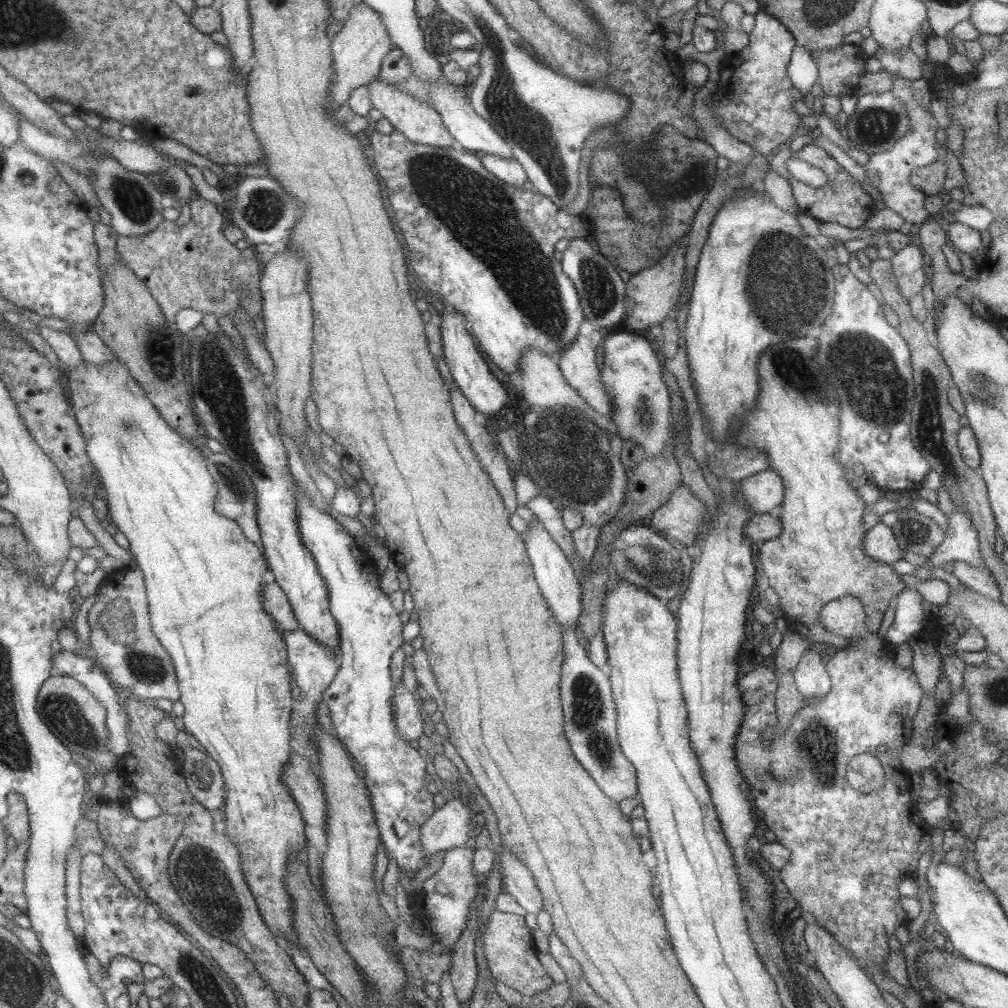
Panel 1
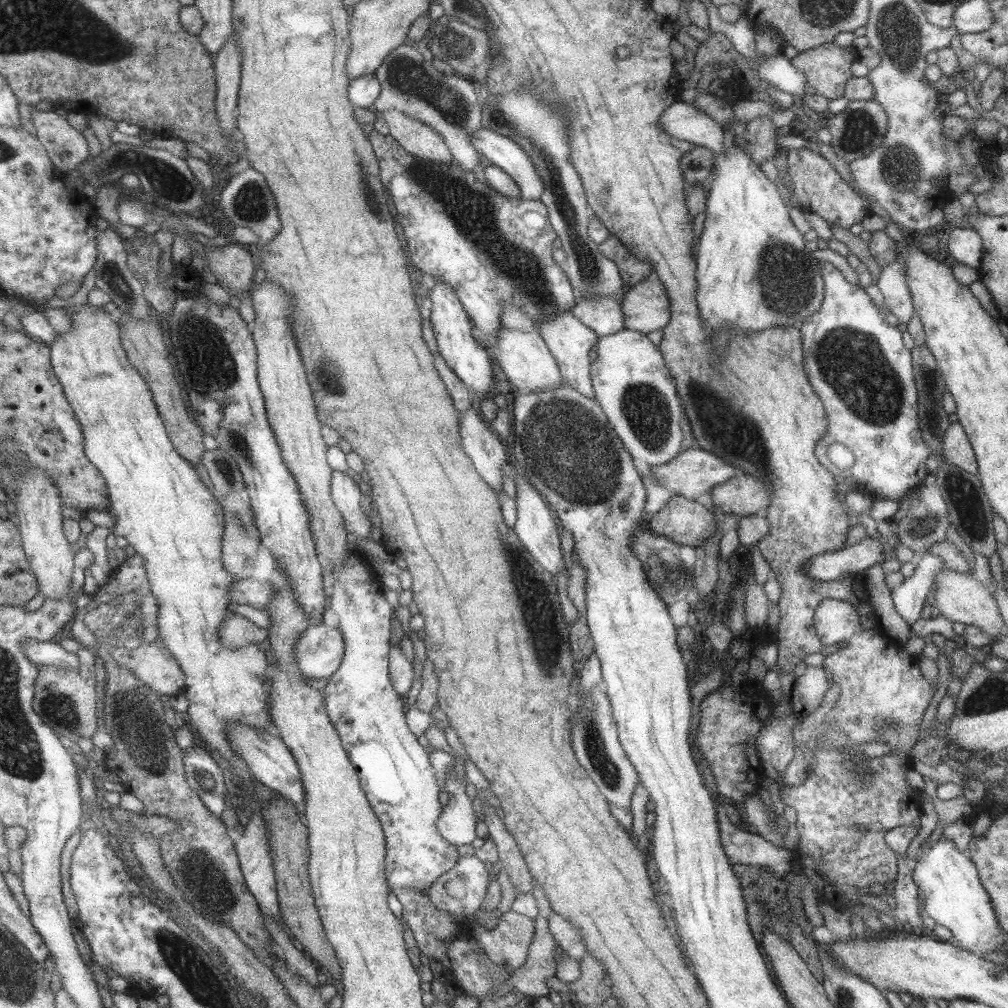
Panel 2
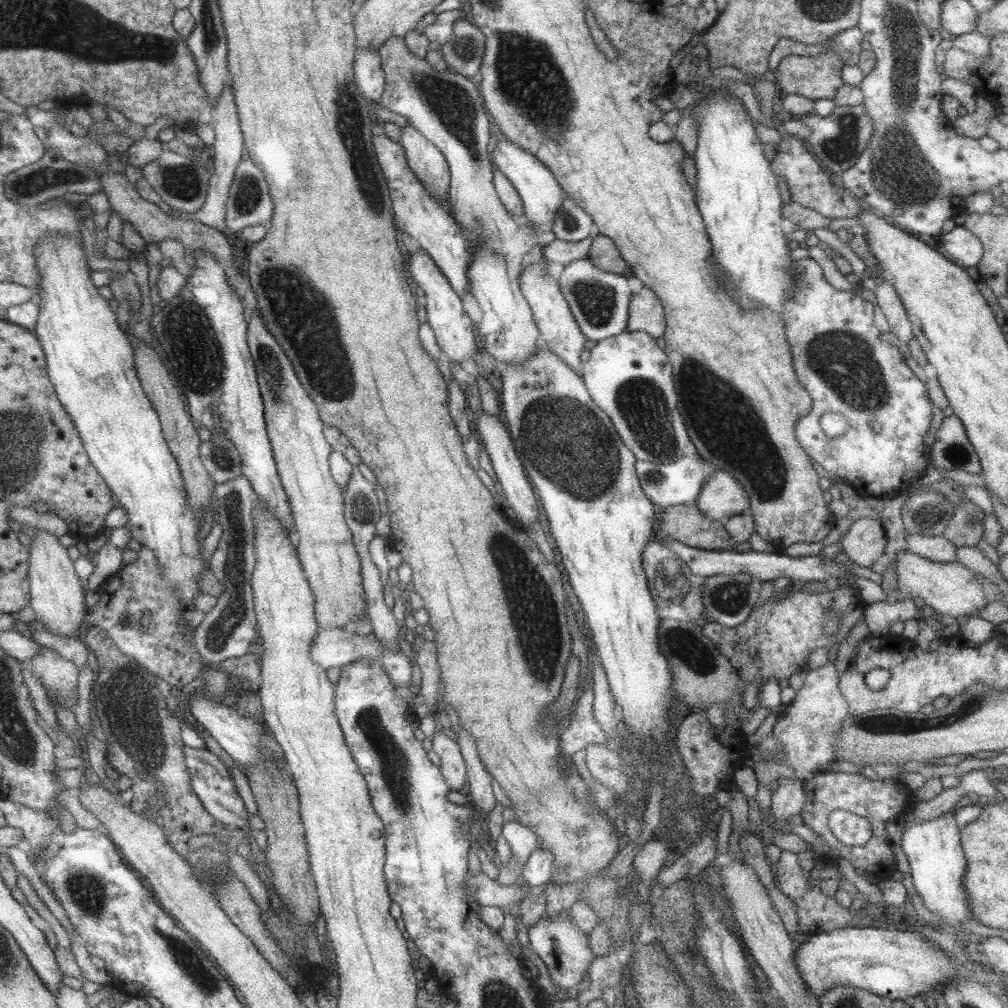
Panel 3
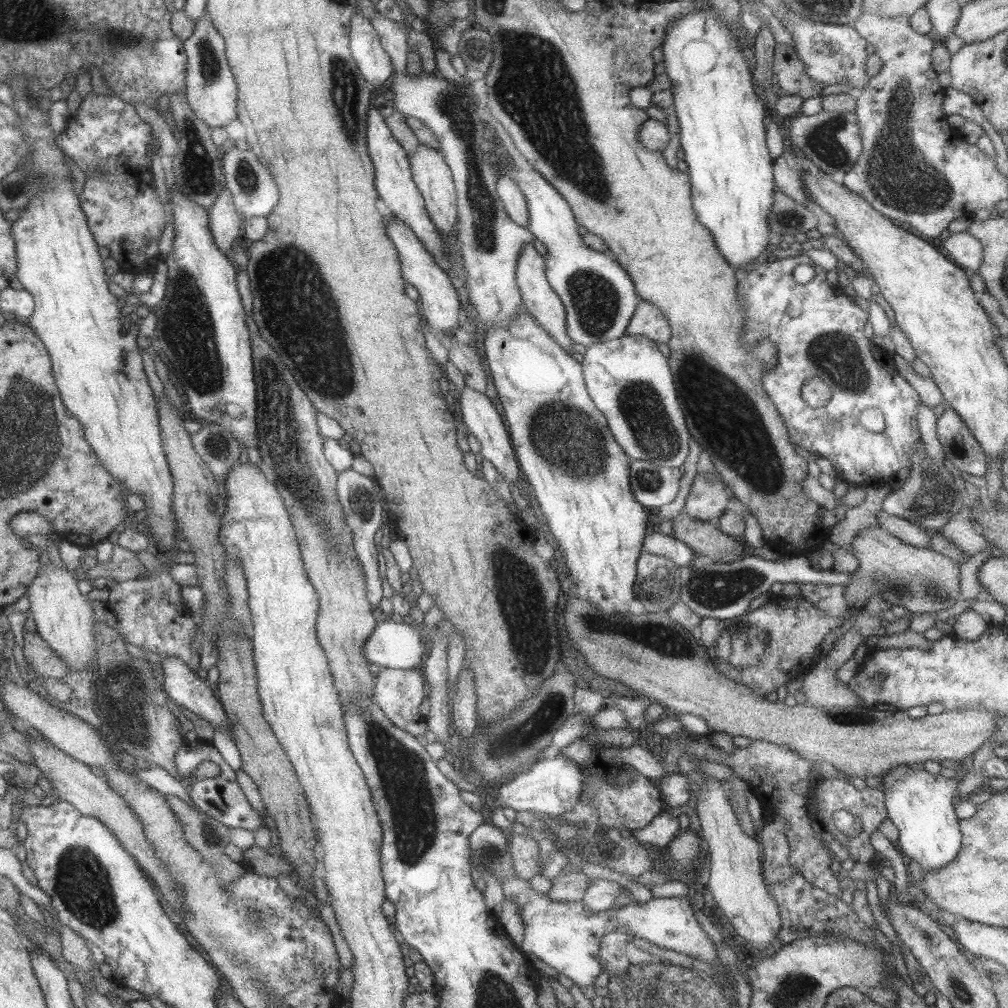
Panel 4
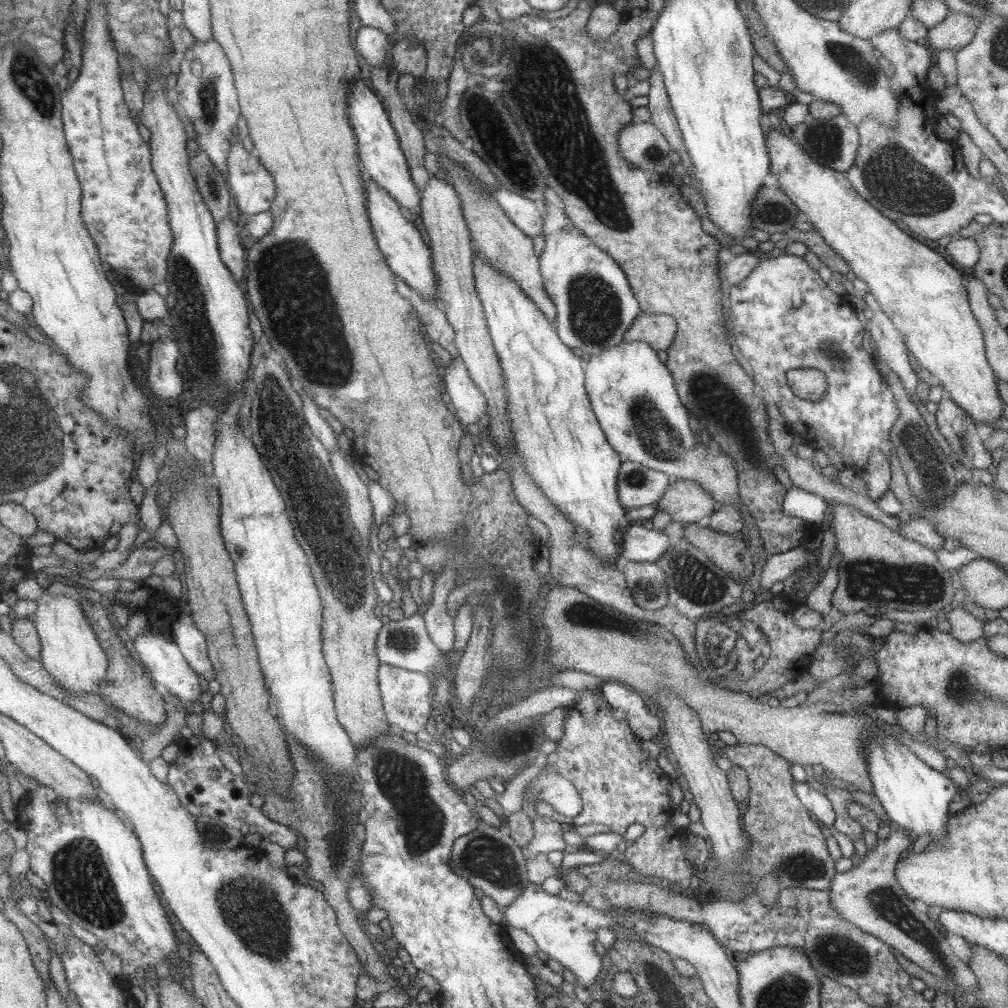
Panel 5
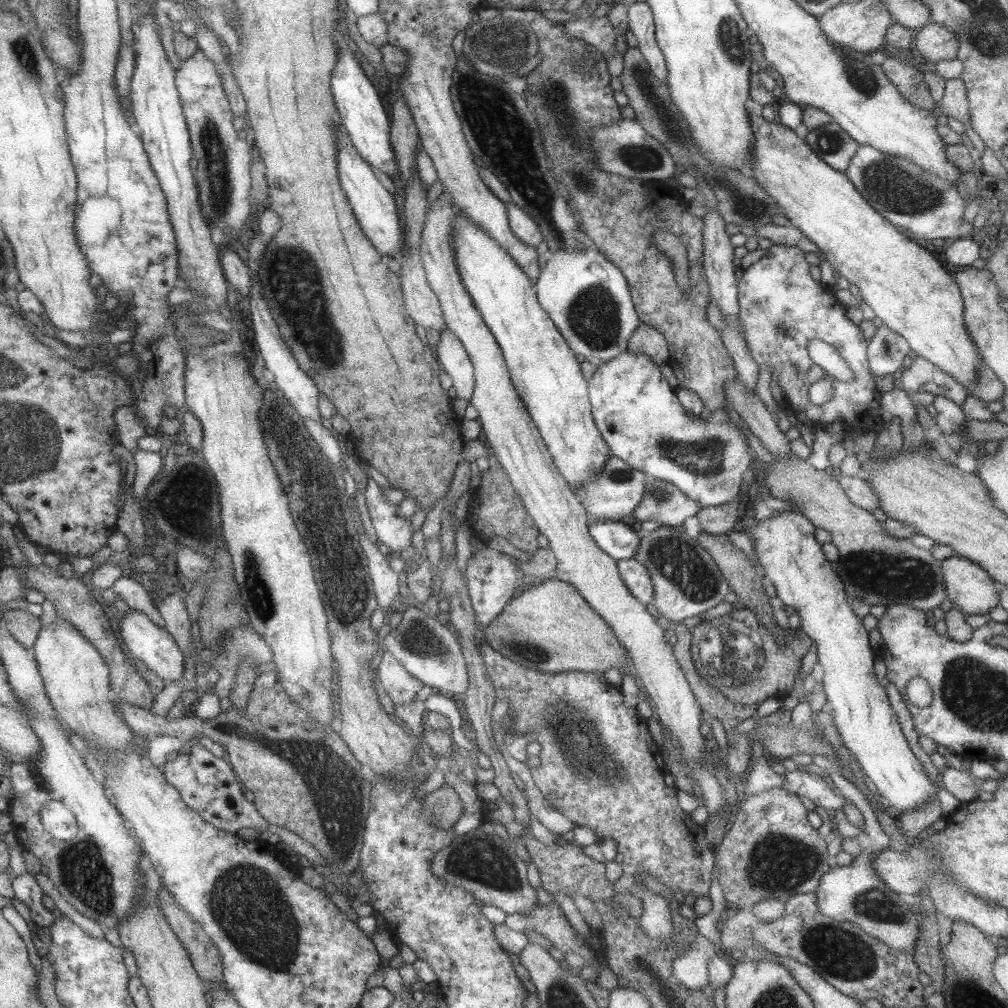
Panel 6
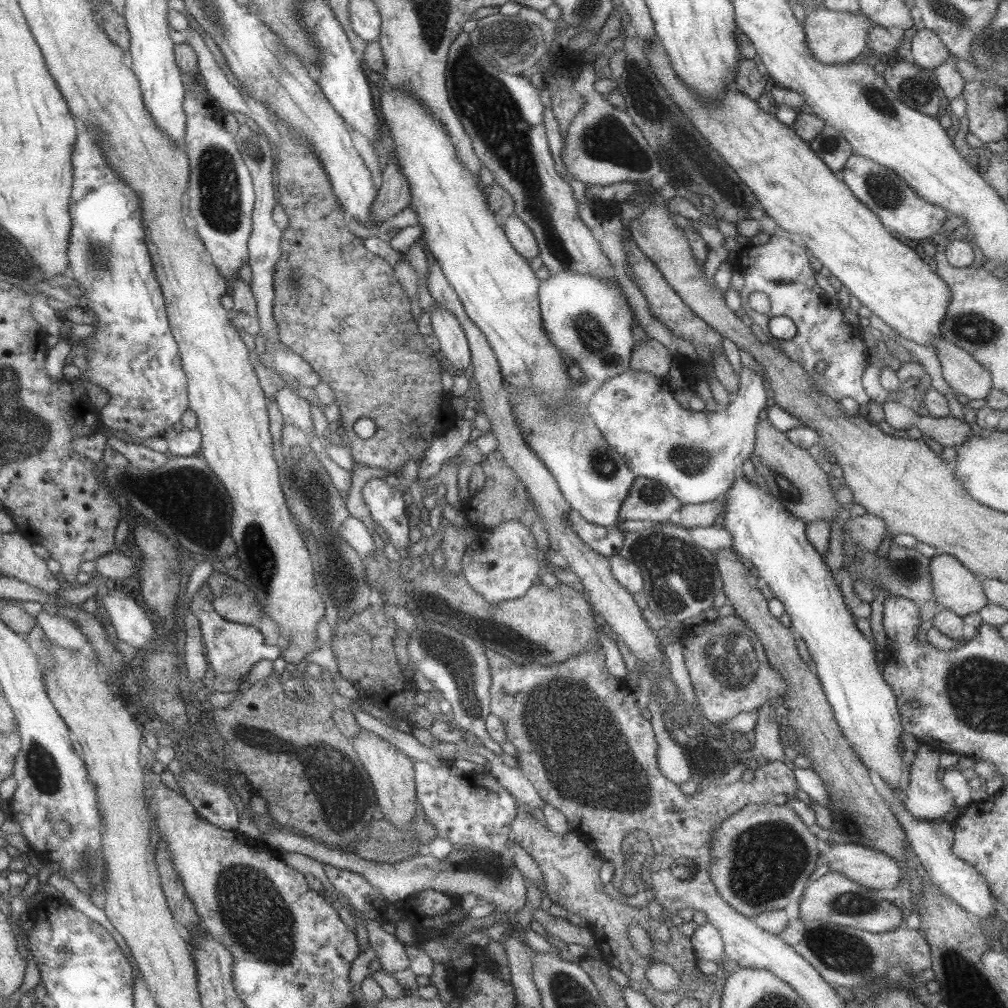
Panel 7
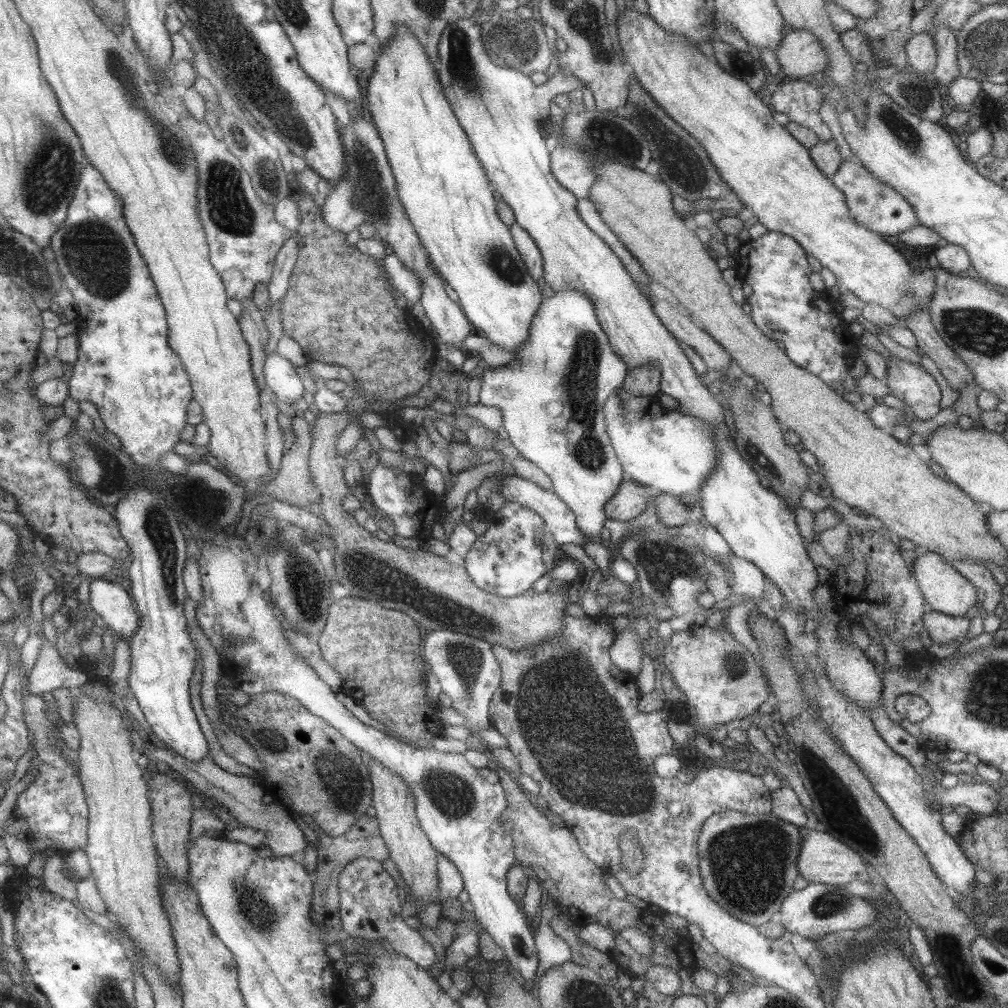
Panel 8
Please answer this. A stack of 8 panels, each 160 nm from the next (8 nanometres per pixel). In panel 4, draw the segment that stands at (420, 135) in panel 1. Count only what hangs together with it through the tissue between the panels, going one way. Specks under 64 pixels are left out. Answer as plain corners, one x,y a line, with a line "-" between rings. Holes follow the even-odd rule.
420,144
413,154
408,155
411,178
424,200
424,207
434,224
443,236
455,234
457,207
455,185
451,178
449,167
441,152

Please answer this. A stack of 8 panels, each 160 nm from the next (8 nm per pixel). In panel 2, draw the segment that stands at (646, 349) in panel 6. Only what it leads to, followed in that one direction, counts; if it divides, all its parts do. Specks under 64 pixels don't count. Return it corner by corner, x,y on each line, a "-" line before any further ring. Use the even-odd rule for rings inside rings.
654,275
646,277
641,282
630,286
622,296
620,307
624,314
624,328
635,330
646,335
653,330
663,328
669,320
669,301
661,281

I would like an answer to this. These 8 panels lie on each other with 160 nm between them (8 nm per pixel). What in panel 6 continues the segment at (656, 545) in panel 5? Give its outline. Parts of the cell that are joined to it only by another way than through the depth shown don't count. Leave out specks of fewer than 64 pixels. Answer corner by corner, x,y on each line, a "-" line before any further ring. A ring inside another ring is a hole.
618,521
587,522
587,530
593,542
611,558
634,558
640,532
636,527

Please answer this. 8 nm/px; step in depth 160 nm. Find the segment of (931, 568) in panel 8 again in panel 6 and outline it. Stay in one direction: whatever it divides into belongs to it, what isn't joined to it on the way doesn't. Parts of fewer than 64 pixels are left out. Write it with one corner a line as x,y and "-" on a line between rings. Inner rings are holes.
957,555
940,564
946,598
966,615
987,614
998,604
995,582
980,566

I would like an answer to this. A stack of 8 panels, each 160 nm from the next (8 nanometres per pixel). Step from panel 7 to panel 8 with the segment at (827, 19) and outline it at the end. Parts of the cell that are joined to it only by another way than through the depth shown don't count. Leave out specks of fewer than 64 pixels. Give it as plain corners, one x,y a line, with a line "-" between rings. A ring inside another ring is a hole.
801,30
785,34
770,57
780,66
779,79
809,79
819,75
827,62
821,43

